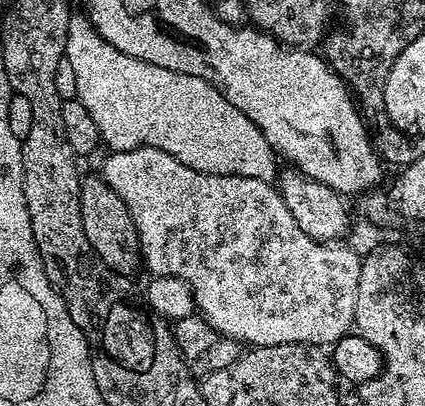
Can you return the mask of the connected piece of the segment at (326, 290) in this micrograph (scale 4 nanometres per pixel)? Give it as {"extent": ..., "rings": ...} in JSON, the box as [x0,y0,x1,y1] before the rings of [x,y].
{"extent":[102,148,361,348],"rings":[[[157,148],[112,152],[104,160],[102,175],[114,194],[126,202],[141,241],[164,240],[163,275],[178,278],[192,289],[199,315],[221,337],[258,348],[279,344],[331,346],[353,331],[361,253],[347,248],[344,242],[320,244],[310,234],[302,234],[269,181],[199,172]]]}

